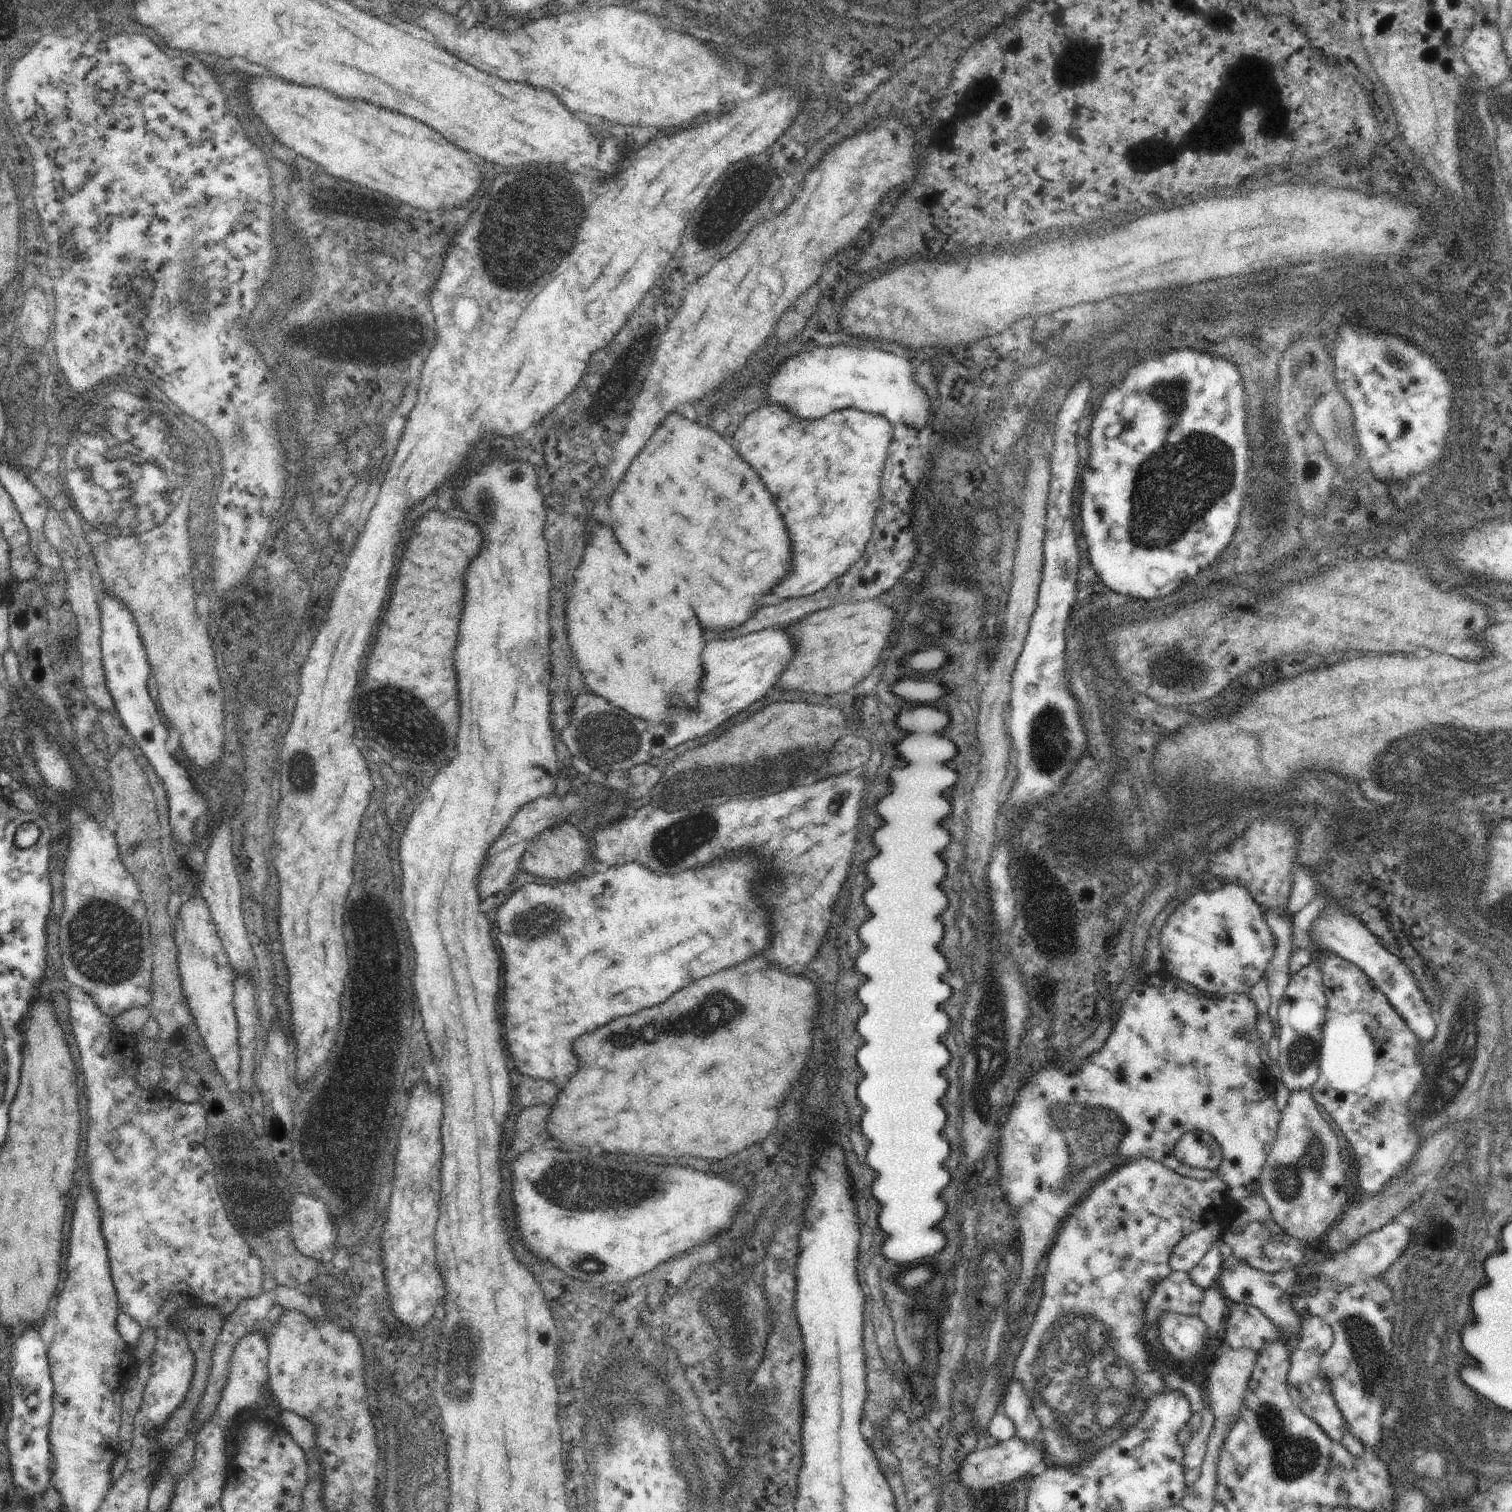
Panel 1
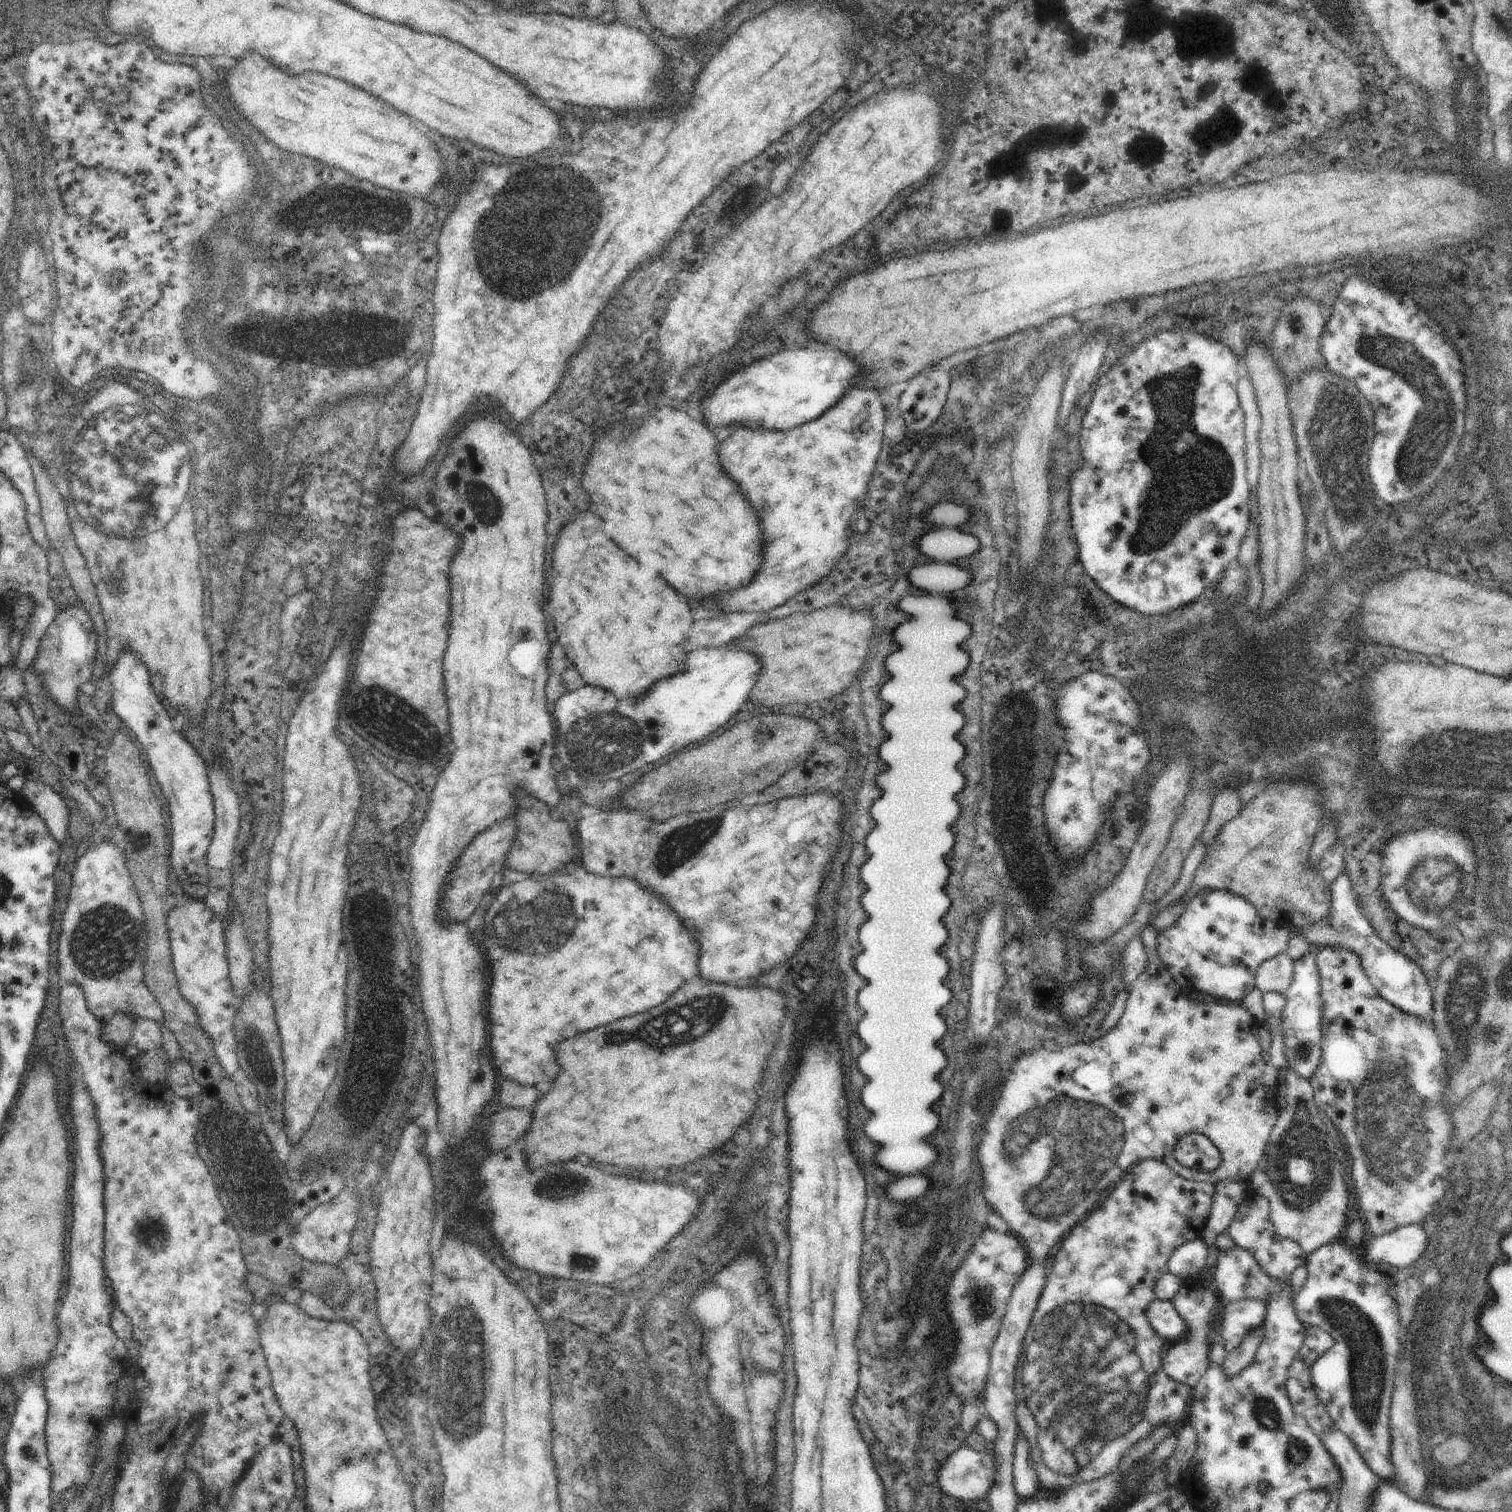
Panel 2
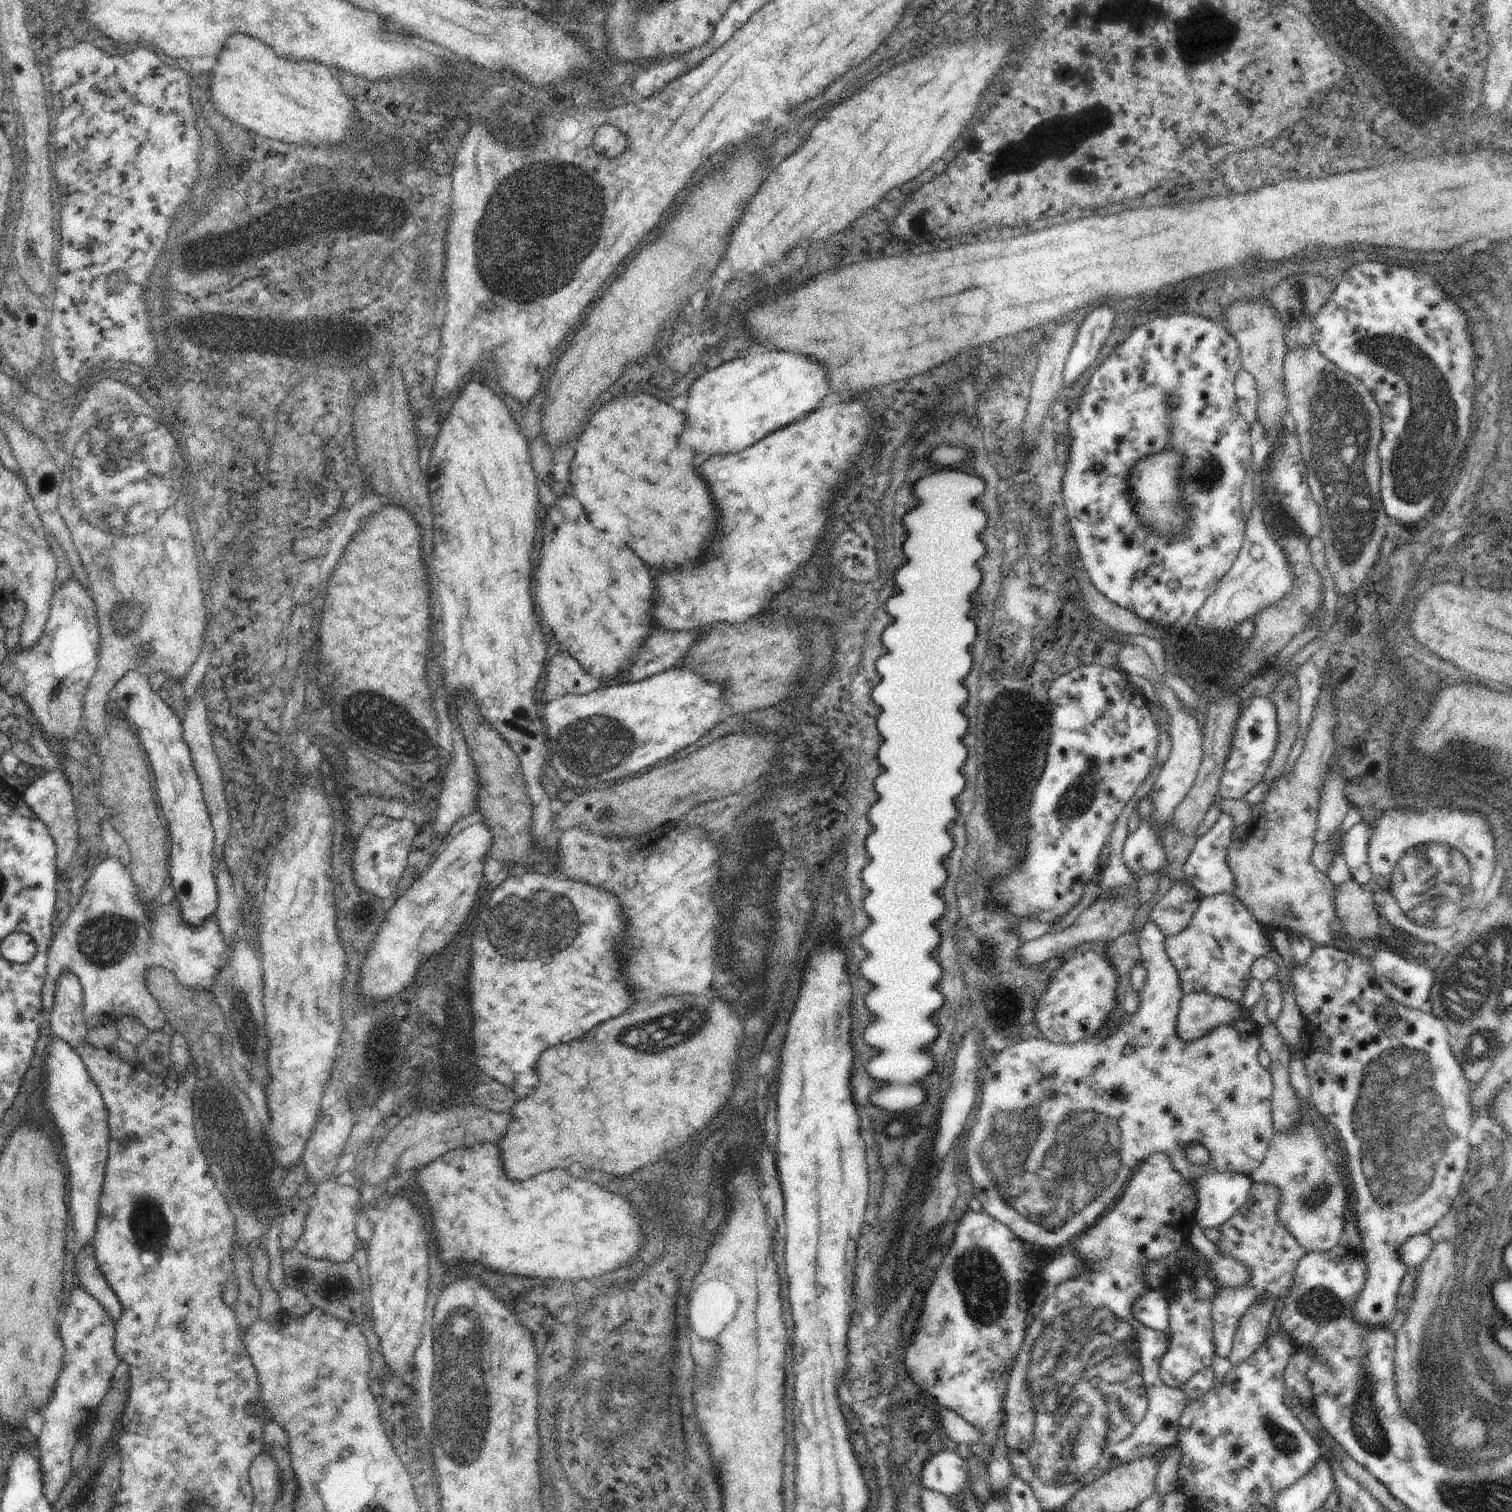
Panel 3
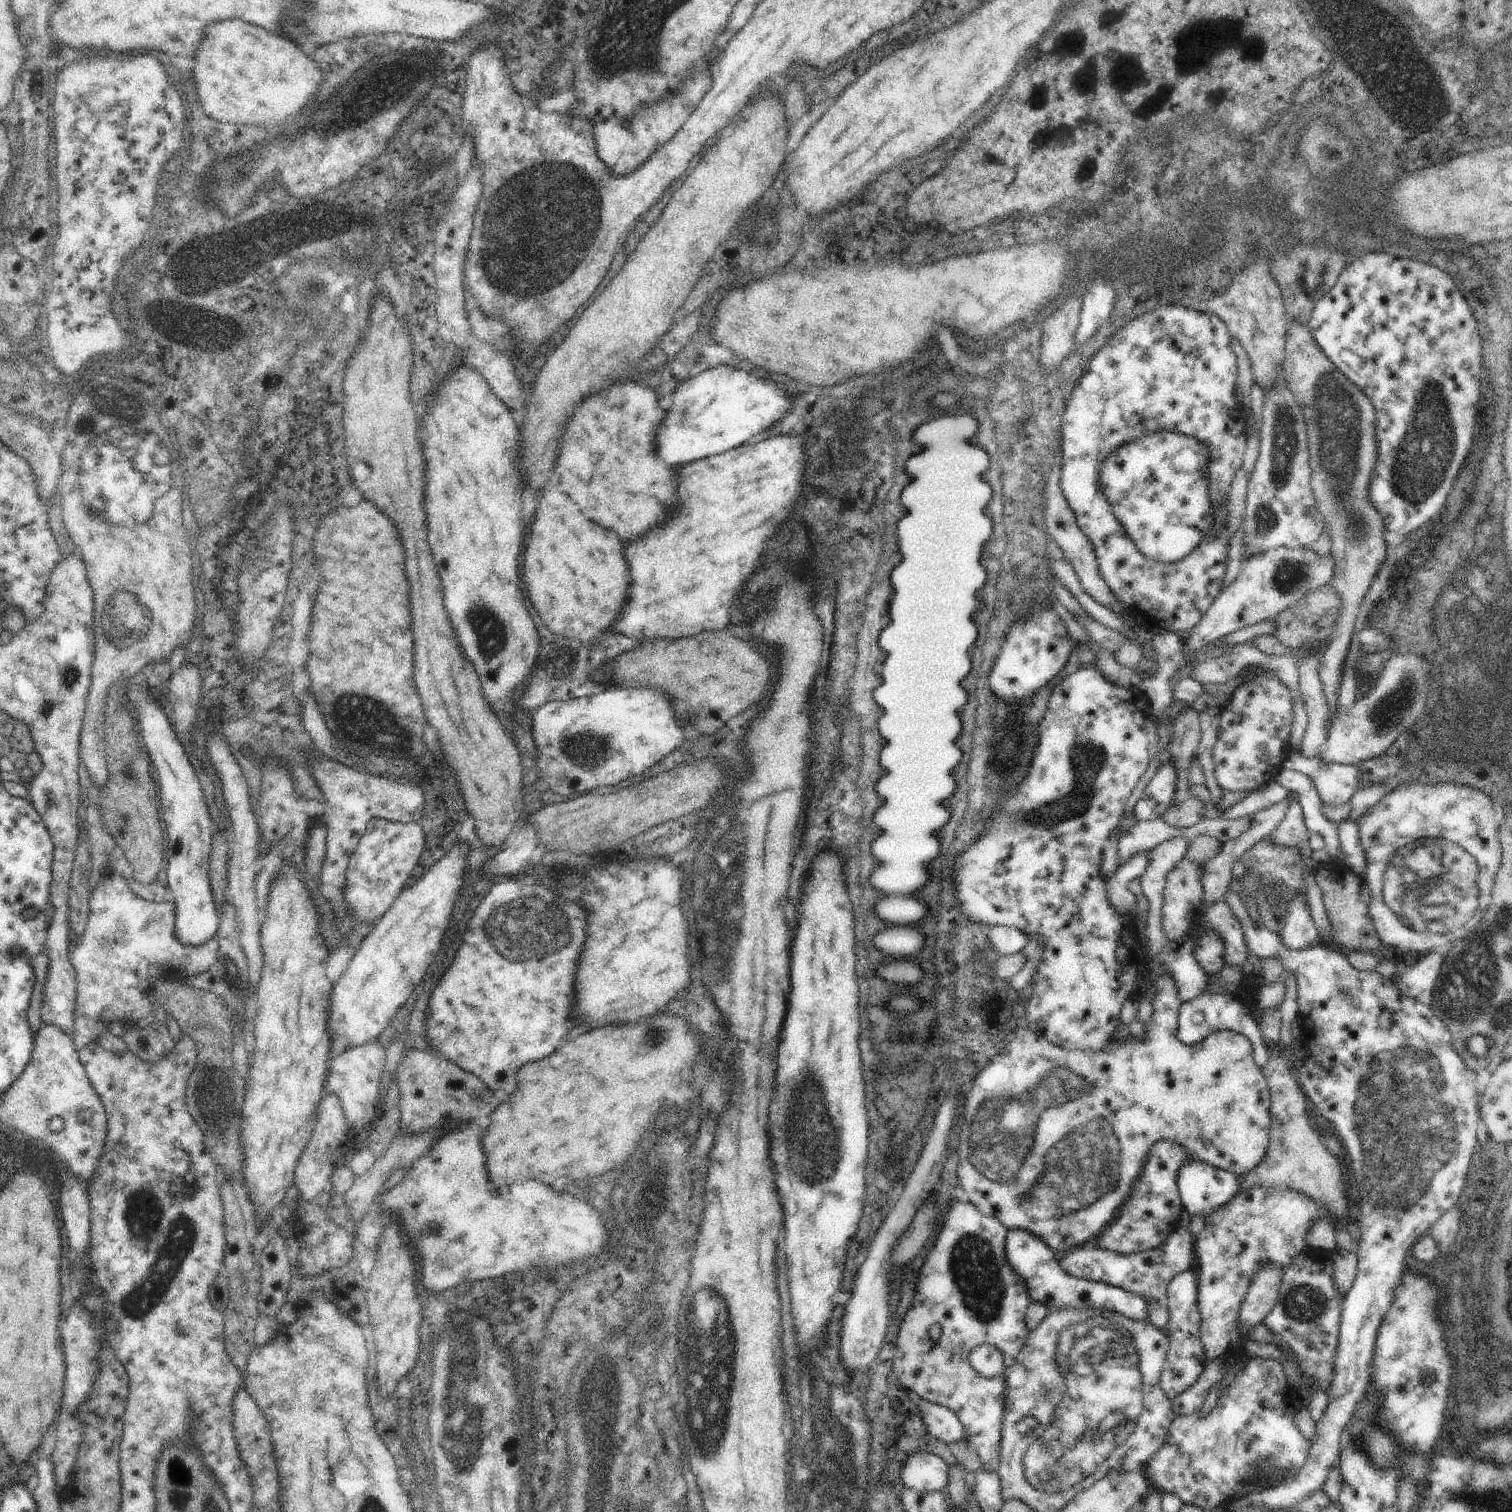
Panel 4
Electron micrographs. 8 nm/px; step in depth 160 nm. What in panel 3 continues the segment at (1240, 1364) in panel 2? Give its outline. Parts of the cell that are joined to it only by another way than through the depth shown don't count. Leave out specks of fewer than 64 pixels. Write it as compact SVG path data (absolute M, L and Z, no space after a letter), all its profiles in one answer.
M1262 1297L1254 1301L1242 1315L1233 1338L1233 1347L1228 1357L1233 1364L1246 1360L1266 1340L1270 1318L1276 1308L1276 1297Z

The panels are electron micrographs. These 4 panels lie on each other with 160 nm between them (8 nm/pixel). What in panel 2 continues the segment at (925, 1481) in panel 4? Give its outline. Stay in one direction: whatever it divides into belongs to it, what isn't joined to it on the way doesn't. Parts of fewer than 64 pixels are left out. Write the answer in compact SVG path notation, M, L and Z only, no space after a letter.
M962 1446L950 1455L938 1471L937 1483L945 1495L960 1500L986 1498L995 1477L992 1450L976 1452Z

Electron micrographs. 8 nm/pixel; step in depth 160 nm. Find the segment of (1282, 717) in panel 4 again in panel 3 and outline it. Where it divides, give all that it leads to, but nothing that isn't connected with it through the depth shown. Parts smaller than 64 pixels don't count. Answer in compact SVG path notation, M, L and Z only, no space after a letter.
M1252 697L1241 704L1241 715L1235 726L1229 756L1220 775L1219 798L1242 799L1249 790L1261 782L1264 770L1272 760L1279 733L1277 708L1271 697Z

